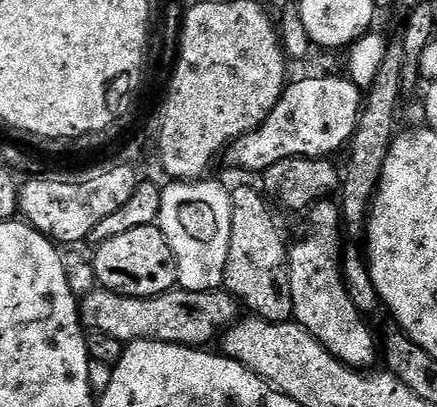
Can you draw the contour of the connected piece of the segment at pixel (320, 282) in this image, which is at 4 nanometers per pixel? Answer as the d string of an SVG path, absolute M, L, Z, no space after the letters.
M324 200L316 202L310 210L306 211L307 231L303 238L299 238L290 247L287 255L287 267L289 268L289 292L293 292L293 318L301 328L309 332L317 341L327 349L341 364L345 364L351 370L367 372L371 366L381 358L381 350L377 345L377 334L367 327L368 319L359 311L357 304L349 300L349 292L345 288L343 279L343 251L345 249L344 235L341 233L340 207L334 201Z

